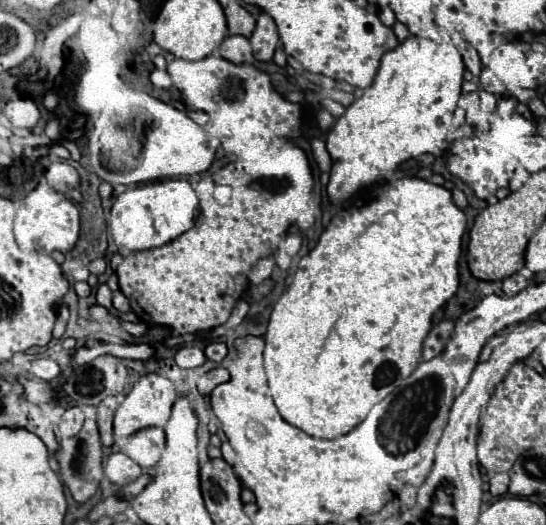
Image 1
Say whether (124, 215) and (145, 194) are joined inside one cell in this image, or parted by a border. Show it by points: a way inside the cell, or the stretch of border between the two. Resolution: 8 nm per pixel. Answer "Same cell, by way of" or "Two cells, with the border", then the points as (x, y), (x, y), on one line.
Same cell, by way of (133, 214), (131, 203)

